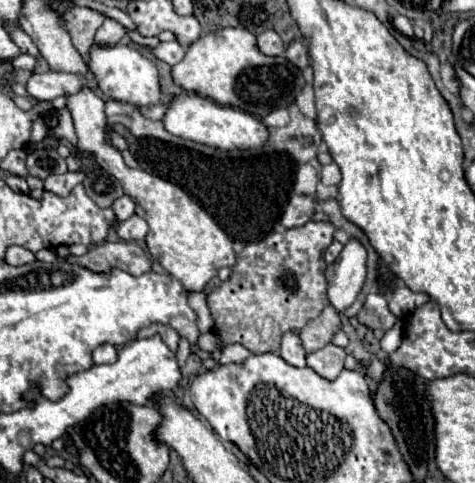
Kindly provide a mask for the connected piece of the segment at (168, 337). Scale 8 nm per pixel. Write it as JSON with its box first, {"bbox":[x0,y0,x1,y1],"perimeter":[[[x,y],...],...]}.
{"bbox":[136,324,178,352],"perimeter":[[[152,324],[152,326],[148,326],[148,328],[142,328],[138,334],[136,334],[136,338],[146,338],[146,336],[152,336],[152,334],[160,334],[164,340],[166,340],[166,344],[170,346],[170,348],[174,348],[174,352],[176,352],[176,348],[178,348],[178,332],[172,328],[172,326],[166,326],[166,324]]]}

